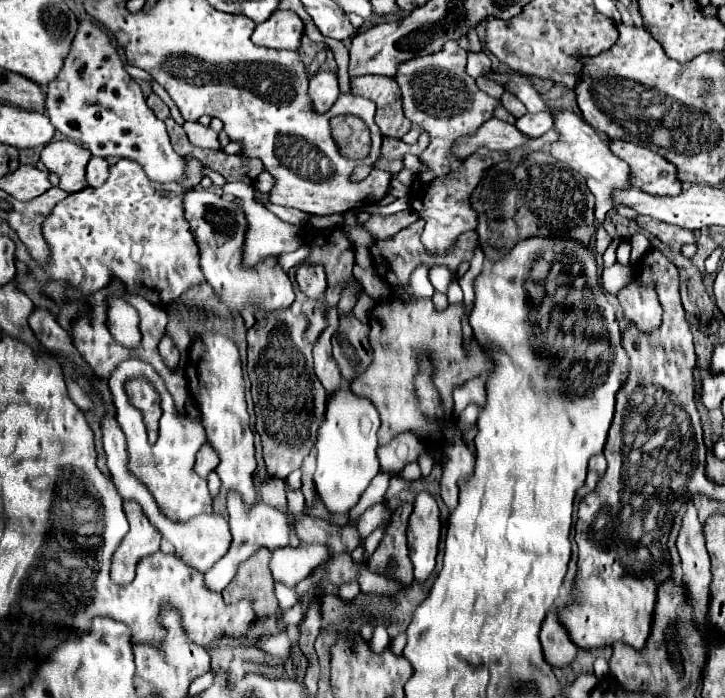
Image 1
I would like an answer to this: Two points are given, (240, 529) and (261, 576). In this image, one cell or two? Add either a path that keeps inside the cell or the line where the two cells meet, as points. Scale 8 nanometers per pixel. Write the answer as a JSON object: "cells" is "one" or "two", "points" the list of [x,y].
{"cells":"two","points":[[222,593],[236,576],[236,571],[238,571],[241,562],[250,558],[260,547],[266,546],[272,549]]}

